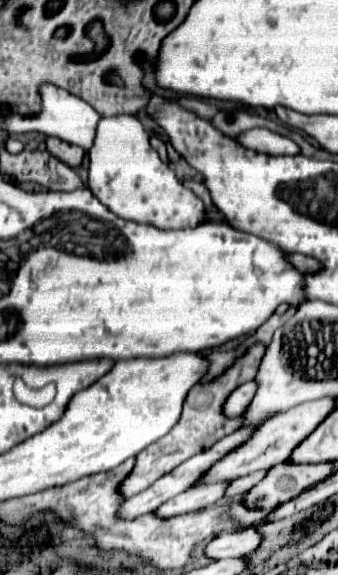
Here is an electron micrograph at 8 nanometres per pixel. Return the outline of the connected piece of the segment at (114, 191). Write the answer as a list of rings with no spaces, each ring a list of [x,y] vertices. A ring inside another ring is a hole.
[[[135,116],[101,118],[89,154],[89,190],[117,216],[163,230],[197,226],[205,218],[203,202],[185,188],[149,144],[149,134]]]

